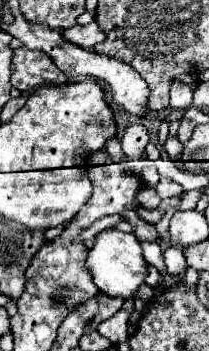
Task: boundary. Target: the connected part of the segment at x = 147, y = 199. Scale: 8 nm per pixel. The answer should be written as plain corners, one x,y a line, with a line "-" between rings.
145,185
144,188
138,190
137,198
140,205
149,210
158,207
161,202
155,188
149,185

